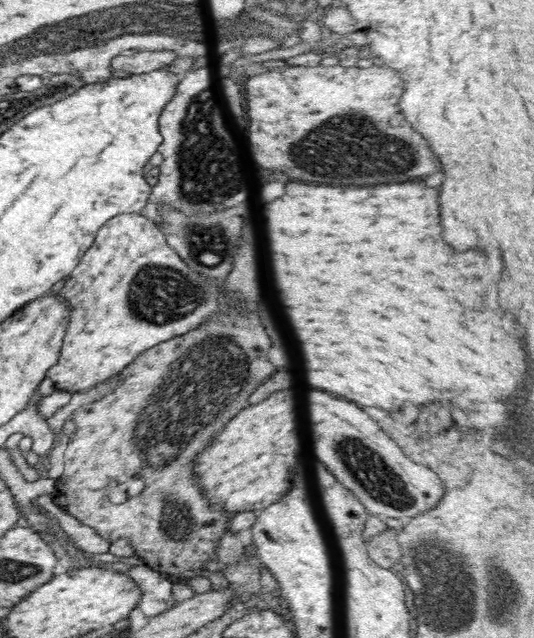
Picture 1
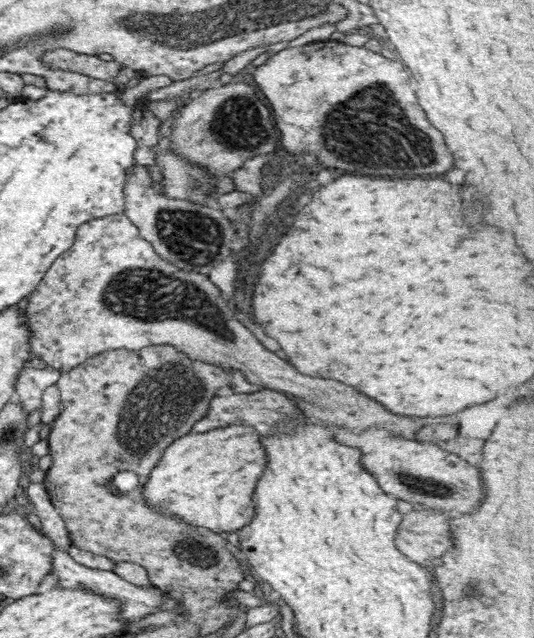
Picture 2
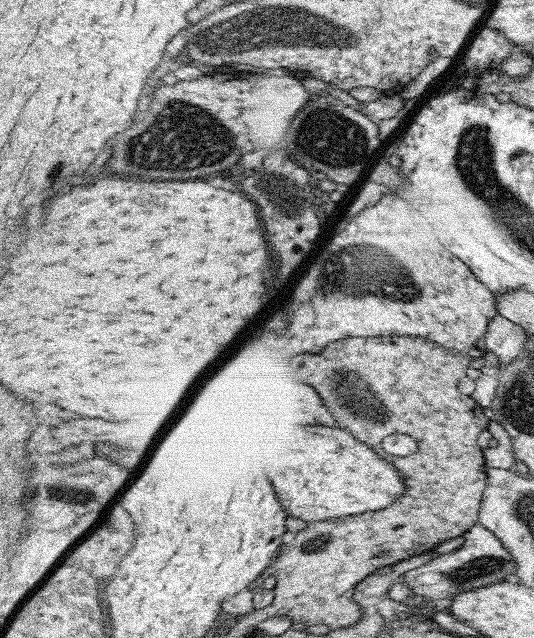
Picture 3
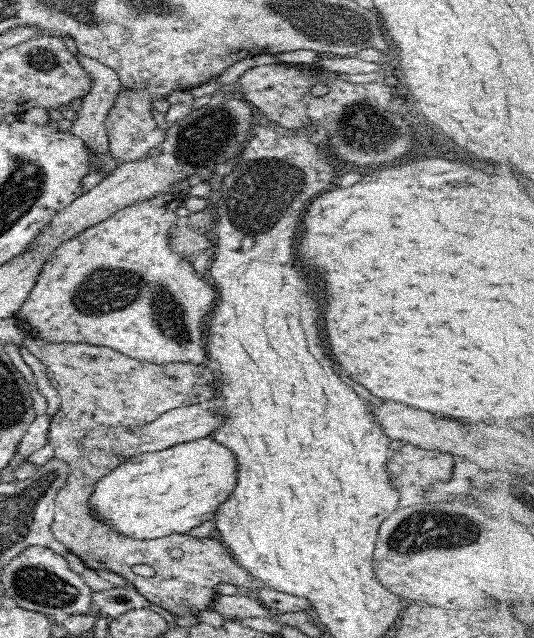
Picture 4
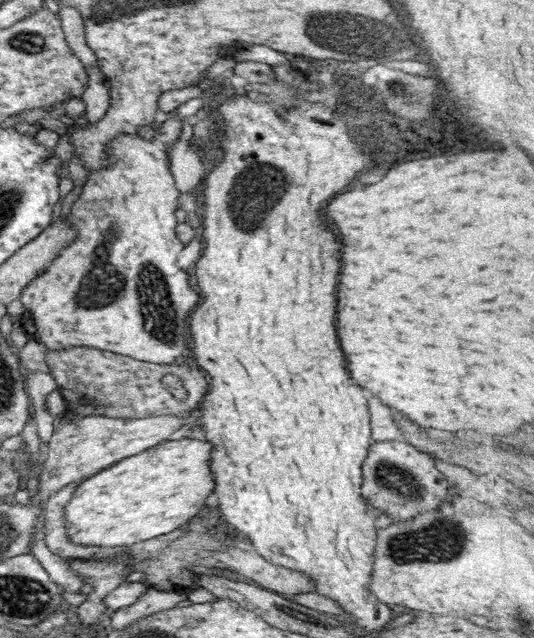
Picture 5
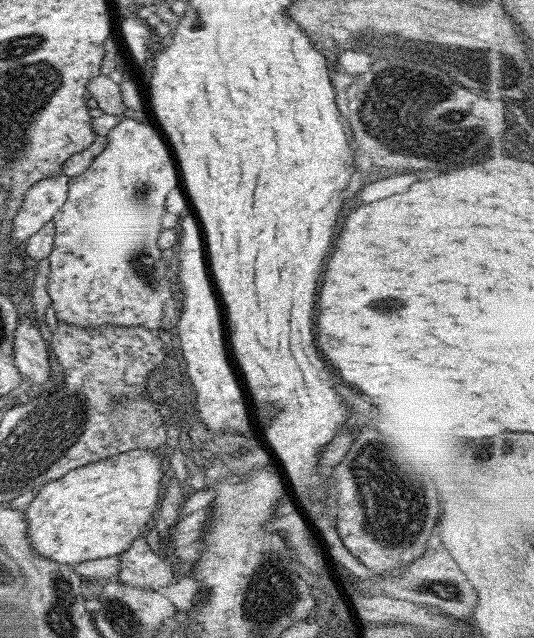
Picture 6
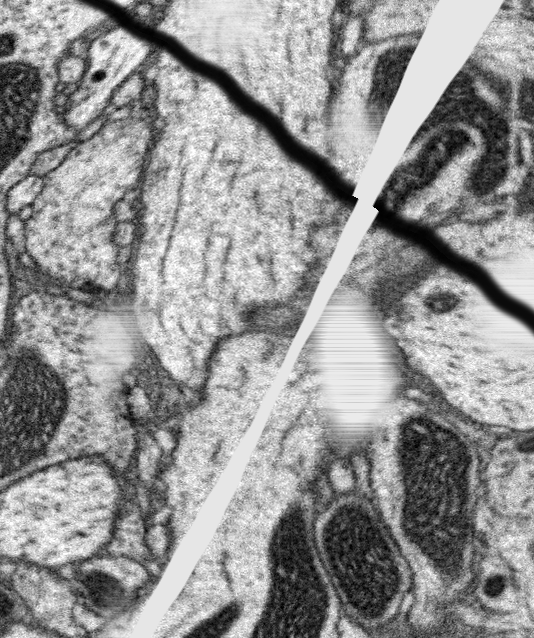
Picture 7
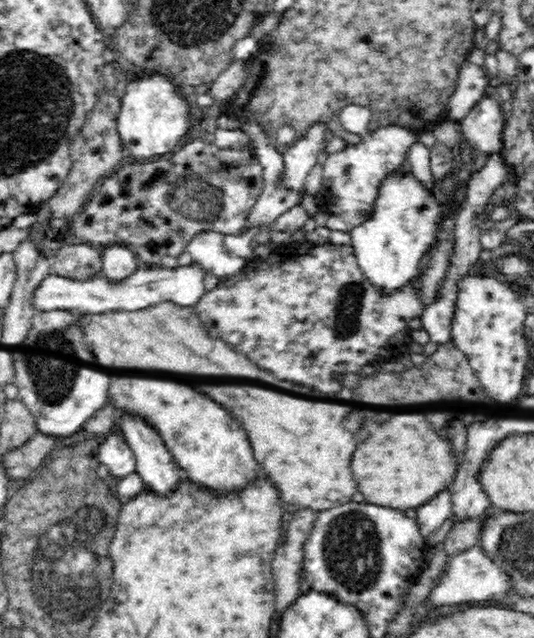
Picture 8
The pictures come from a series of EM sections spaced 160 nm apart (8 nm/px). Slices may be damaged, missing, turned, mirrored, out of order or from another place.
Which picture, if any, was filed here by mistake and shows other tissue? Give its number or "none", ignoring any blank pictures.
8

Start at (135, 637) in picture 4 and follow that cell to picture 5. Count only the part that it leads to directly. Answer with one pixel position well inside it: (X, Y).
(151, 602)

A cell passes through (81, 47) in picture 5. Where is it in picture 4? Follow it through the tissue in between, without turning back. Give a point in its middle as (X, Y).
(104, 82)

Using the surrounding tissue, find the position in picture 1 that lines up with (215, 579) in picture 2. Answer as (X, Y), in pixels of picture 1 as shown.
(201, 566)

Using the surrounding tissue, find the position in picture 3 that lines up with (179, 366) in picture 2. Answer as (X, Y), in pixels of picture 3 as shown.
(327, 350)

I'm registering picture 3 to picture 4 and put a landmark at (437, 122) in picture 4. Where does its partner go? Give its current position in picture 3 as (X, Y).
(109, 129)

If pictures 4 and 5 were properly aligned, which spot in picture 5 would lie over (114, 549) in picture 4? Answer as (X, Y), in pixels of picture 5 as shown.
(114, 550)

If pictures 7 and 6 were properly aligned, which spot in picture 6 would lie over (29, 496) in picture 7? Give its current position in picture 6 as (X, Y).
(44, 505)

